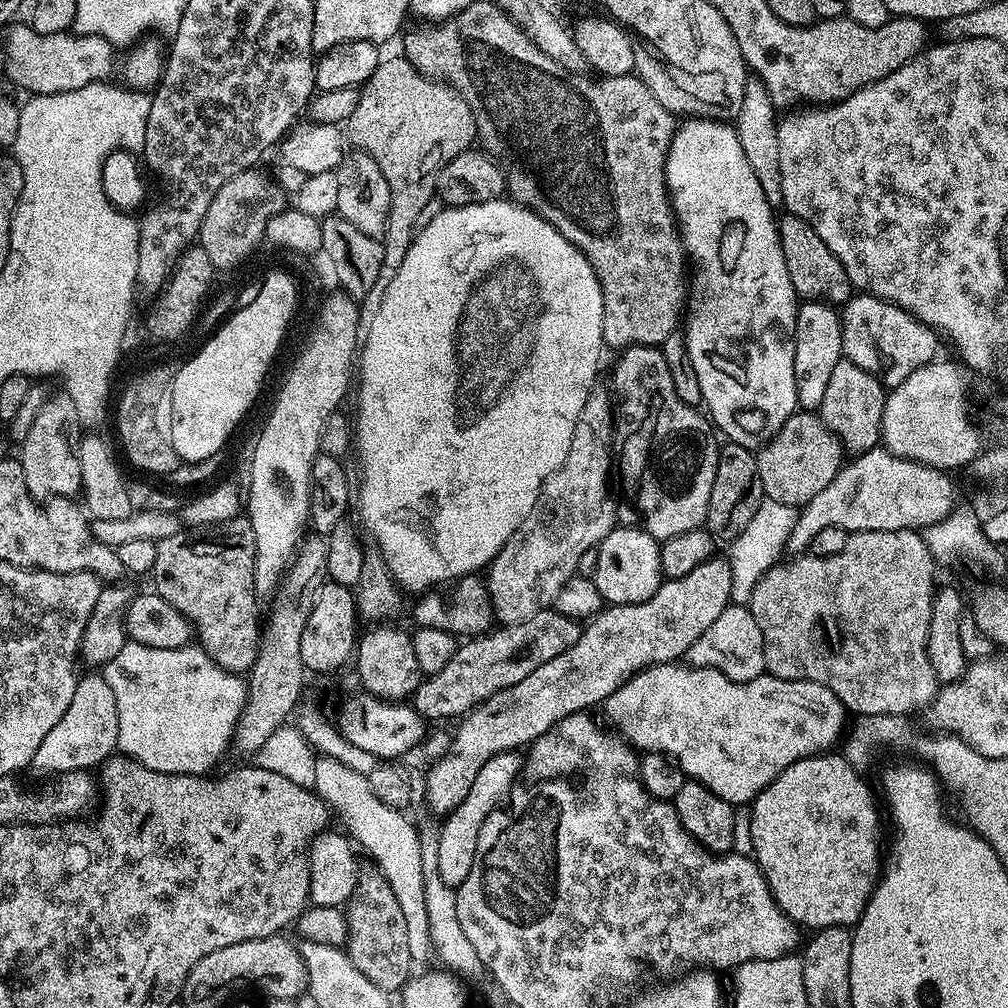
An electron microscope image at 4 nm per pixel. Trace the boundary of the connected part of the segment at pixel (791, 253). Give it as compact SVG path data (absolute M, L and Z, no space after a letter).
M784 214L784 217L782 215L779 217L778 227L782 254L786 258L786 270L790 270L790 282L797 297L804 302L823 300L825 304L833 306L847 304L854 295L850 278L840 259L830 250L830 246L826 246L826 242L822 242L822 238L814 234L814 226L810 226L810 222L802 218Z

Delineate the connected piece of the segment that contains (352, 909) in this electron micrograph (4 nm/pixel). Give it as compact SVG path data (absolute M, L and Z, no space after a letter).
M383 878L361 879L355 895L346 905L346 915L348 959L382 991L389 994L399 993L413 975L414 965L410 956L405 919L391 886Z

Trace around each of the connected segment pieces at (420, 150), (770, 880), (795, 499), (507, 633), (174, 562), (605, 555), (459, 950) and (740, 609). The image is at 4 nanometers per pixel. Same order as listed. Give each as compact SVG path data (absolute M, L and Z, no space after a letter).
M384 58L372 77L360 88L358 106L354 106L354 114L346 122L346 132L359 151L365 152L370 158L374 158L374 162L378 162L378 170L382 170L386 186L390 186L390 210L382 237L382 270L376 283L376 288L382 290L390 286L390 282L394 282L394 274L398 266L402 266L406 250L410 250L418 225L429 211L428 203L436 196L438 174L442 174L444 167L454 158L458 158L458 154L469 151L477 143L476 118L464 95L456 91L451 84L422 75L414 65L403 58Z
M821 754L818 756L808 756L805 760L794 762L774 782L767 784L758 793L755 800L750 805L752 811L752 821L748 824L748 836L752 839L751 855L757 864L760 865L762 874L772 891L772 897L776 899L776 905L787 914L793 922L801 929L819 930L821 928L842 928L845 926L855 926L860 921L860 916L866 910L868 900L876 889L878 877L882 872L882 848L880 852L880 816L876 813L876 800L872 797L872 792L868 789L868 784L863 780L861 773L850 766L850 762L844 759L843 755Z
M810 410L794 412L770 439L772 439L770 444L757 453L759 478L762 479L765 497L783 505L802 508L834 480L846 460L846 450L841 440L833 434L817 413Z
M545 610L534 614L534 618L526 618L526 622L506 624L495 630L489 630L482 636L465 639L457 647L454 658L450 658L450 662L446 662L442 670L438 670L433 676L424 676L421 679L420 685L410 697L410 703L418 715L423 716L428 722L448 720L451 716L463 717L471 712L480 701L490 699L503 688L514 686L514 682L522 682L522 678L534 674L538 666L546 666L550 658L558 658L558 654L566 654L566 650L570 650L570 646L578 642L581 631L581 625L577 621L566 618L554 610Z
M243 515L217 524L192 526L170 538L156 541L156 557L150 573L151 587L191 621L204 649L218 667L244 674L260 649L262 614L256 605L255 538Z
M617 526L612 529L604 541L596 548L598 566L594 577L600 596L609 605L637 604L646 602L646 598L653 596L662 583L660 571L660 545L643 527L623 528Z
M426 806L421 808L418 815L413 815L412 820L419 835L426 913L435 953L439 960L441 958L446 964L444 966L456 973L463 981L468 982L468 979L472 978L472 986L483 998L488 995L488 988L484 988L484 984L496 984L496 988L502 988L502 986L499 985L492 973L486 970L485 964L474 950L474 946L470 944L470 940L463 933L461 923L458 922L456 891L448 887L442 880L439 871L439 841L443 821L435 813L432 813L430 808Z
M729 603L728 608L718 614L718 622L714 622L714 626L710 626L710 630L706 630L706 634L702 634L694 646L690 646L686 660L694 668L718 670L738 684L765 675L764 639L751 607Z

